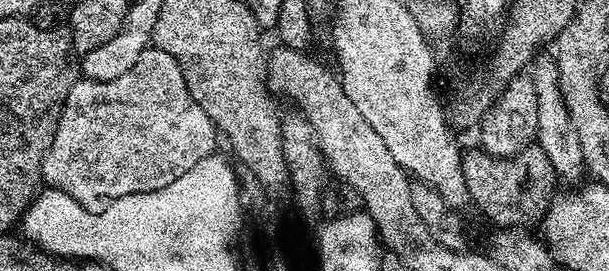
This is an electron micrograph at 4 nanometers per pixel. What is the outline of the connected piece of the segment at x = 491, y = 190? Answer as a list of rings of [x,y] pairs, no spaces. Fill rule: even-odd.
[[[537,145],[526,146],[510,158],[490,156],[481,149],[467,150],[462,156],[462,172],[473,206],[478,206],[502,229],[526,229],[529,223],[537,224],[556,191],[552,163]]]

